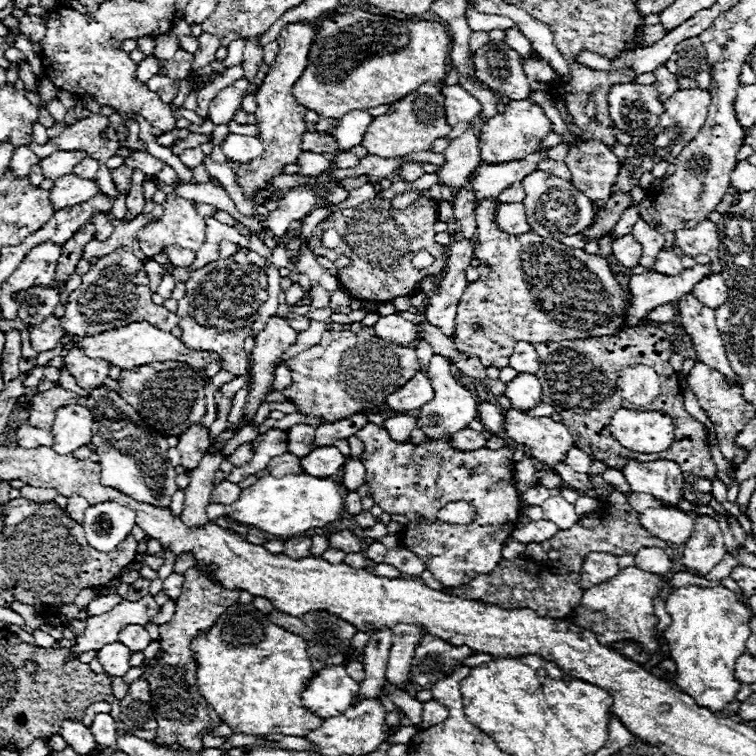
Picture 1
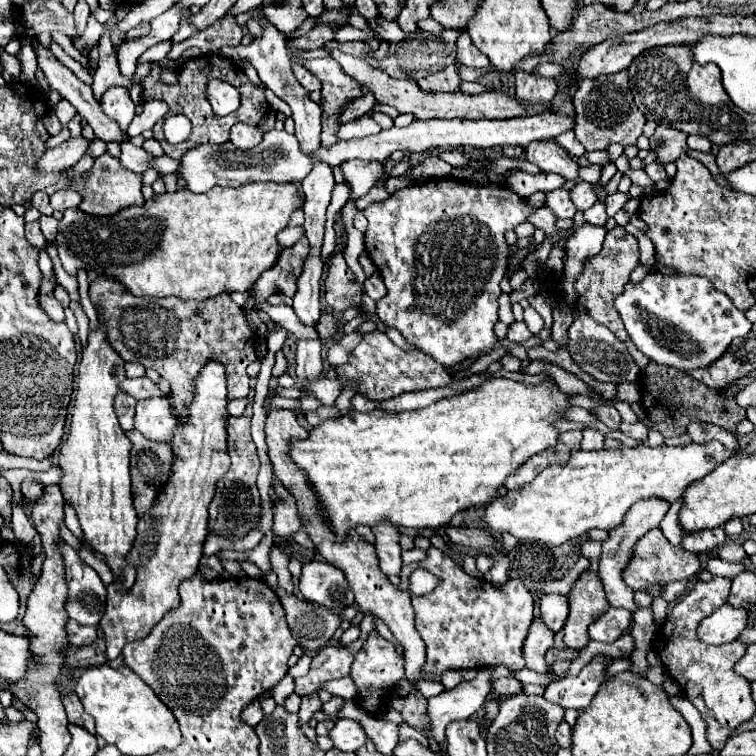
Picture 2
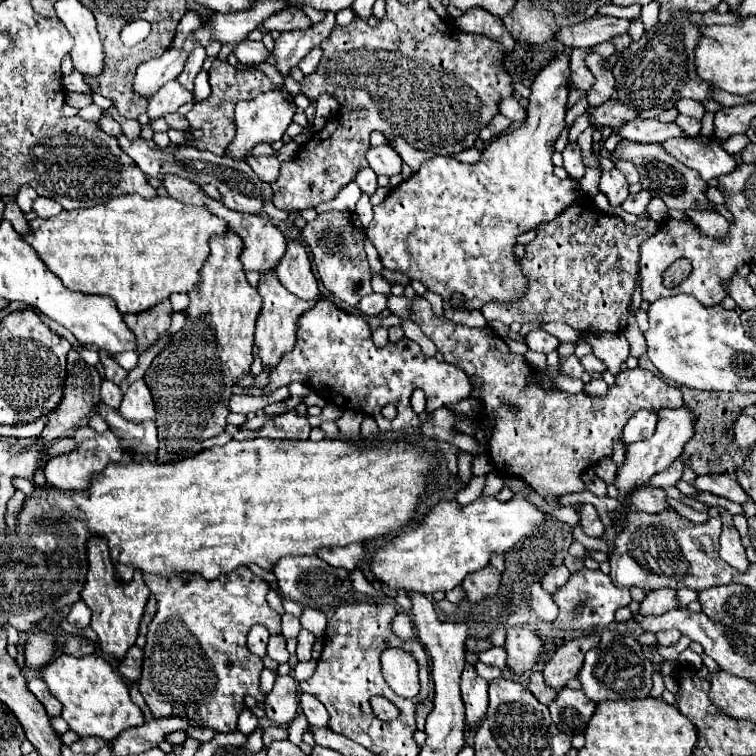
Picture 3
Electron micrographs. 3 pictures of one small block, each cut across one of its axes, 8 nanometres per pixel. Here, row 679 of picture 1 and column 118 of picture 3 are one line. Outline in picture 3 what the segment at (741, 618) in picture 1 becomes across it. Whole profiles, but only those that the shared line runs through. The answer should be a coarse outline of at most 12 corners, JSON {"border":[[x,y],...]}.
{"border":[[60,654],[42,678],[78,736],[144,724],[98,654]]}

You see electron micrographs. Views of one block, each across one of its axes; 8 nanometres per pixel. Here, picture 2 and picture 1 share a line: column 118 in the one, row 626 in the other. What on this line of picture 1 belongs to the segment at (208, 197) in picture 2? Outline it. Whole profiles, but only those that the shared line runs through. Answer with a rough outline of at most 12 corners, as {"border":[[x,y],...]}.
{"border":[[254,604],[192,640],[234,734],[308,736],[304,640]]}

